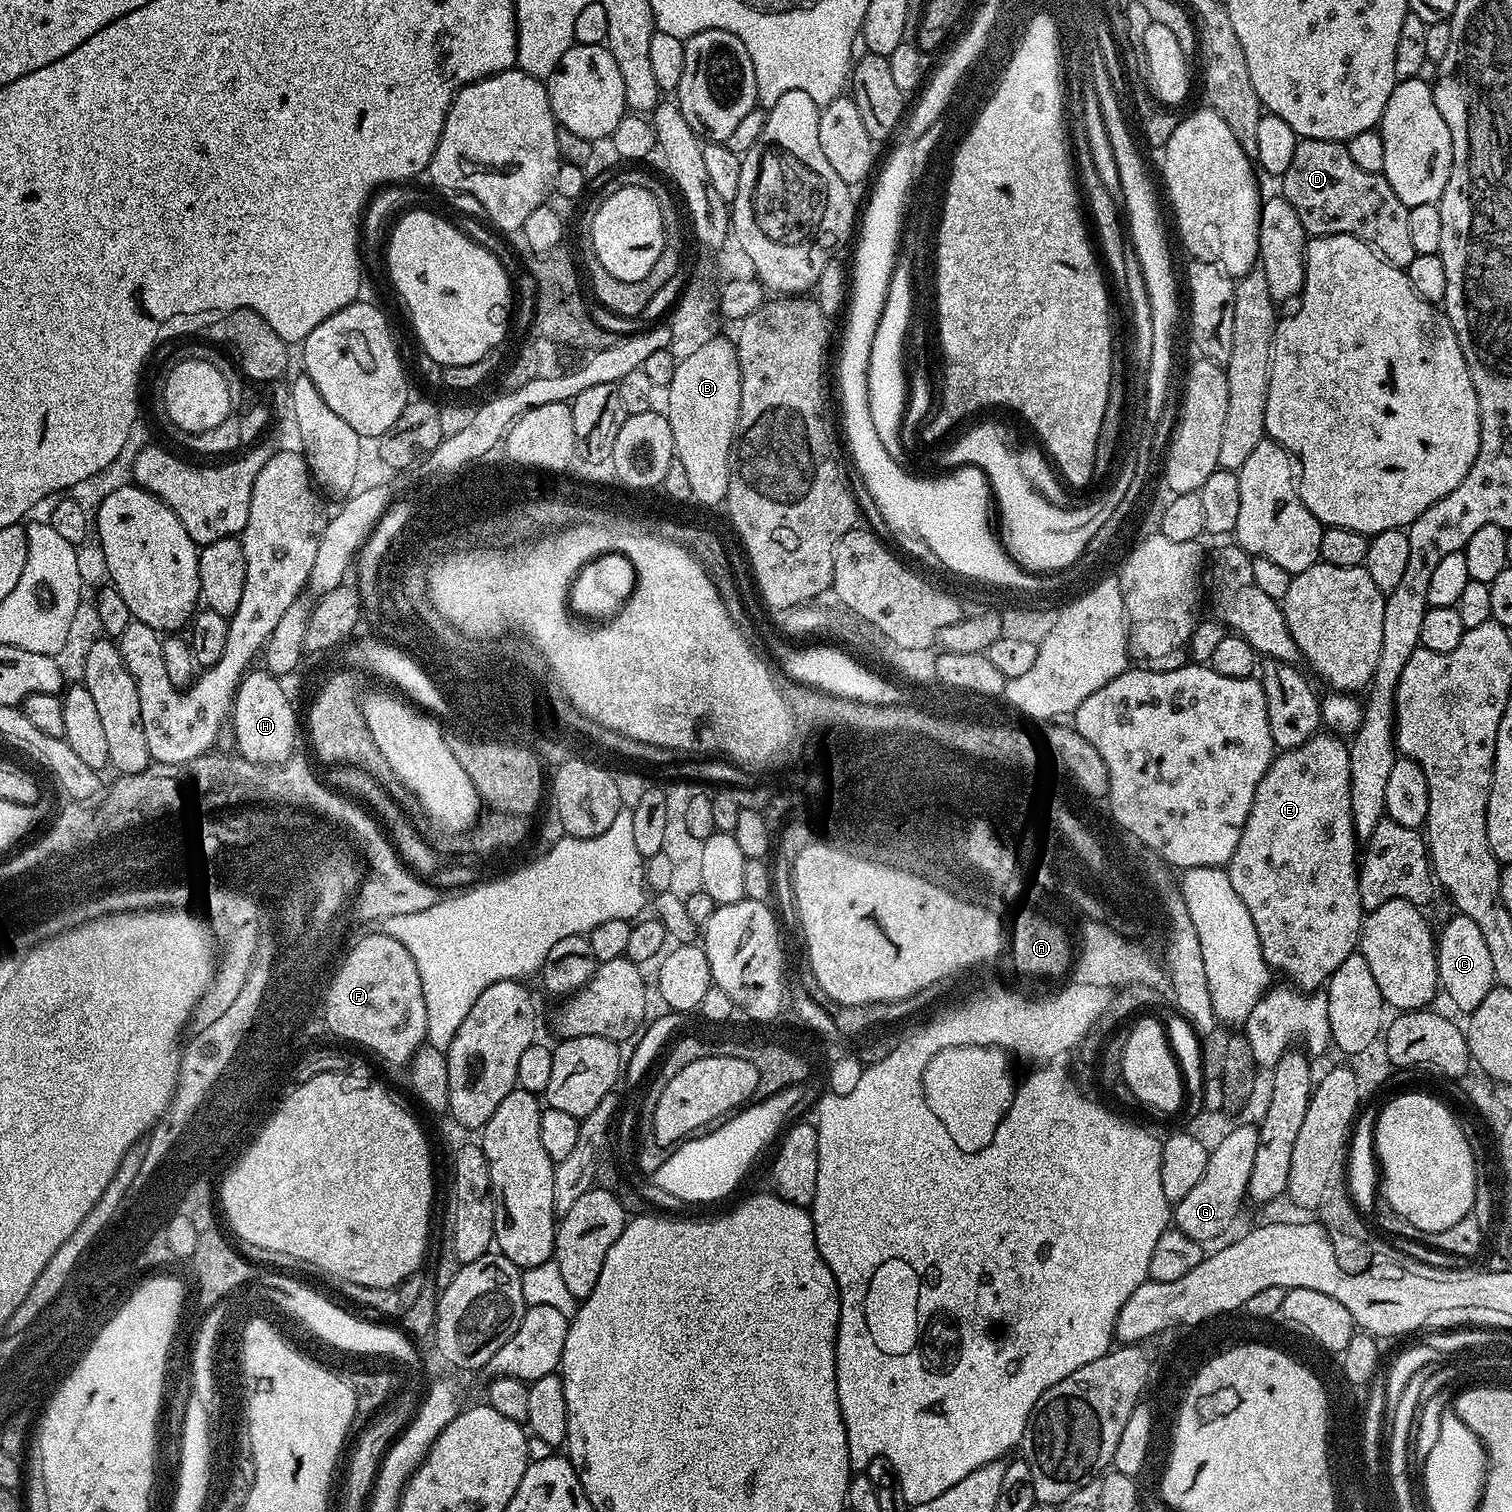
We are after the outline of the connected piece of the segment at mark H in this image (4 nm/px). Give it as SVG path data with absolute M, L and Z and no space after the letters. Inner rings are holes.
M248 670L236 685L230 726L236 735L235 751L244 759L260 764L283 764L297 751L296 712L279 679L267 670Z

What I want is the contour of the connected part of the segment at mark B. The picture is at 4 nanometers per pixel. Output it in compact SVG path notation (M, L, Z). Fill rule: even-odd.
M719 334L681 359L666 389L670 434L676 447L674 456L682 460L693 491L692 500L700 504L723 505L728 499L732 443L742 402L742 378L735 343Z

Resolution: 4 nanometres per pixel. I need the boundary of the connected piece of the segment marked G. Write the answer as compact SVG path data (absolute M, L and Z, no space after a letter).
M1248 1124L1232 1128L1220 1141L1211 1145L1206 1174L1194 1185L1186 1198L1175 1201L1174 1224L1182 1234L1201 1242L1216 1240L1240 1212L1240 1203L1248 1196L1250 1170L1254 1170L1254 1153L1258 1150L1258 1131Z

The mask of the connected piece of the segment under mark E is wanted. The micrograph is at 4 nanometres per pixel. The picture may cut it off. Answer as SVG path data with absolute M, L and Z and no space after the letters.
M1317 734L1309 738L1306 742L1302 742L1297 748L1289 748L1281 751L1279 754L1273 755L1272 765L1266 770L1266 774L1262 774L1262 778L1258 782L1258 790L1254 794L1254 802L1250 806L1250 814L1246 818L1246 826L1242 830L1242 834L1238 838L1238 846L1234 850L1234 854L1228 859L1226 871L1230 878L1230 886L1234 886L1234 890L1238 894L1238 898L1242 898L1246 910L1250 910L1250 918L1254 918L1254 930L1258 930L1258 942L1262 946L1262 958L1266 958L1269 969L1285 972L1286 975L1292 976L1291 983L1300 990L1320 990L1327 985L1328 980L1332 977L1332 972L1338 970L1338 966L1342 966L1342 962L1346 962L1346 958L1350 958L1352 952L1357 951L1360 943L1360 926L1366 915L1365 909L1360 906L1360 895L1358 894L1358 841L1356 831L1352 825L1352 815L1350 814L1350 754L1348 753L1348 744L1341 737L1335 734Z

